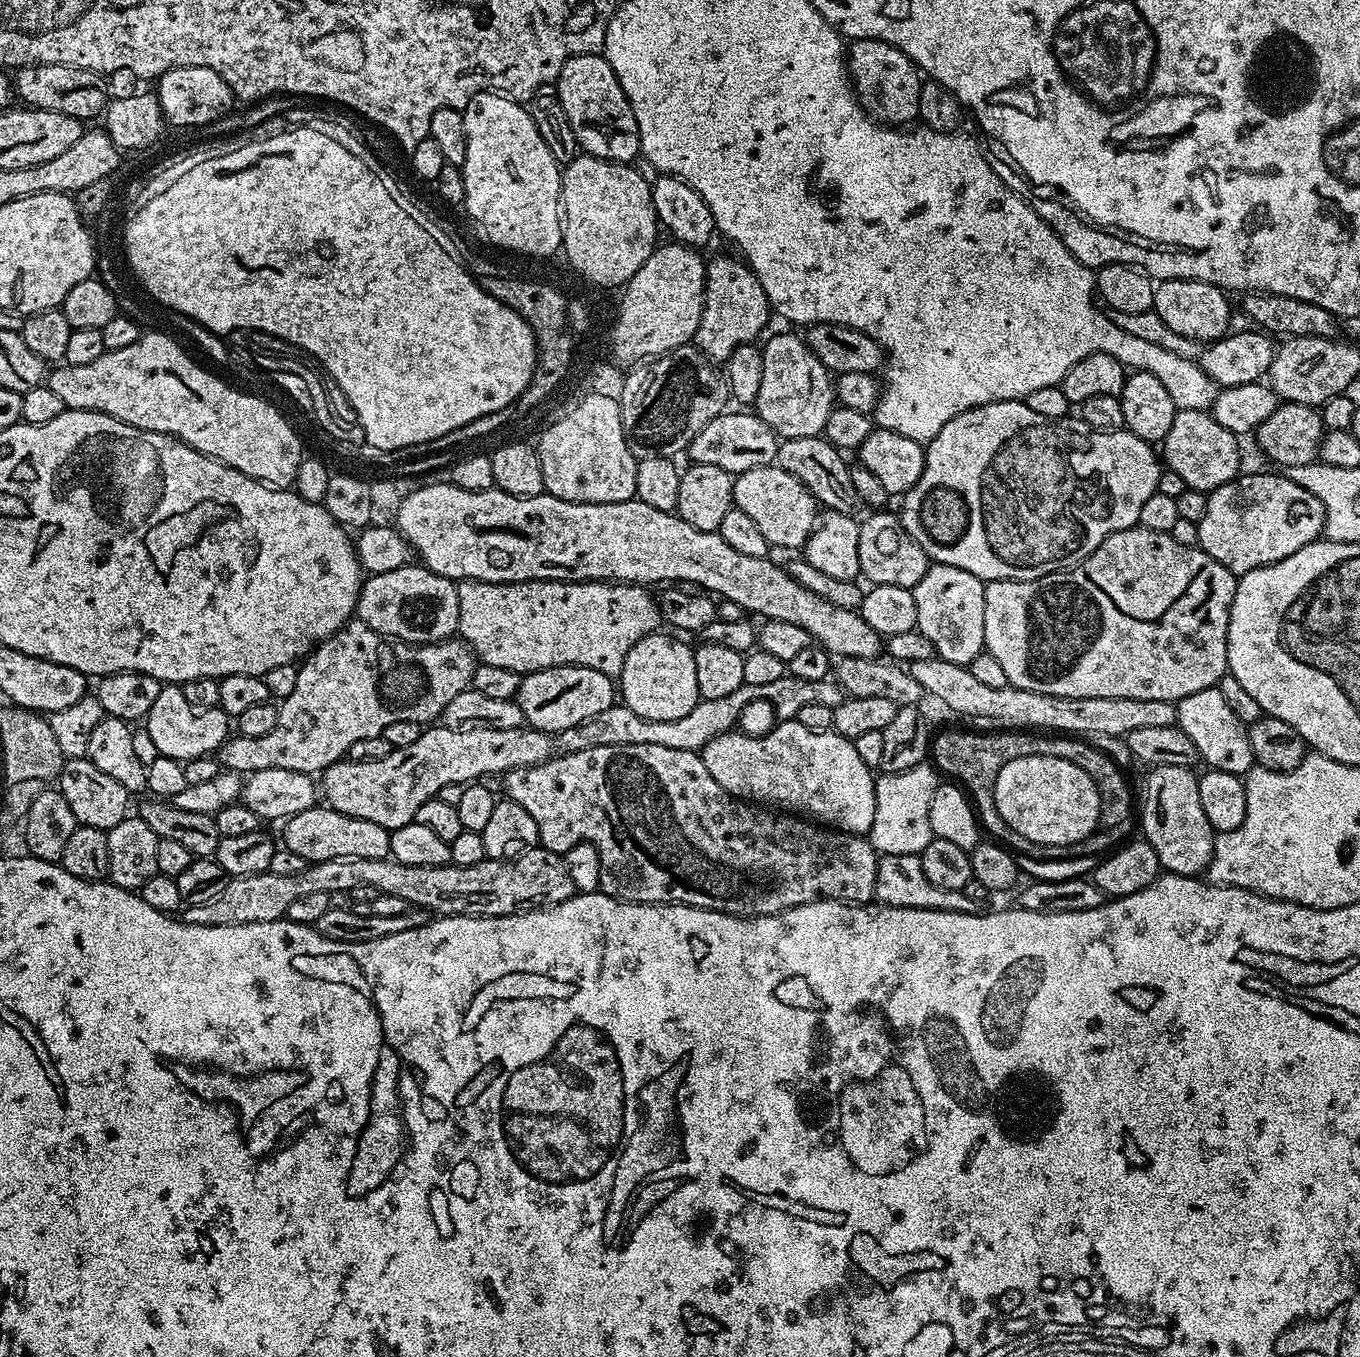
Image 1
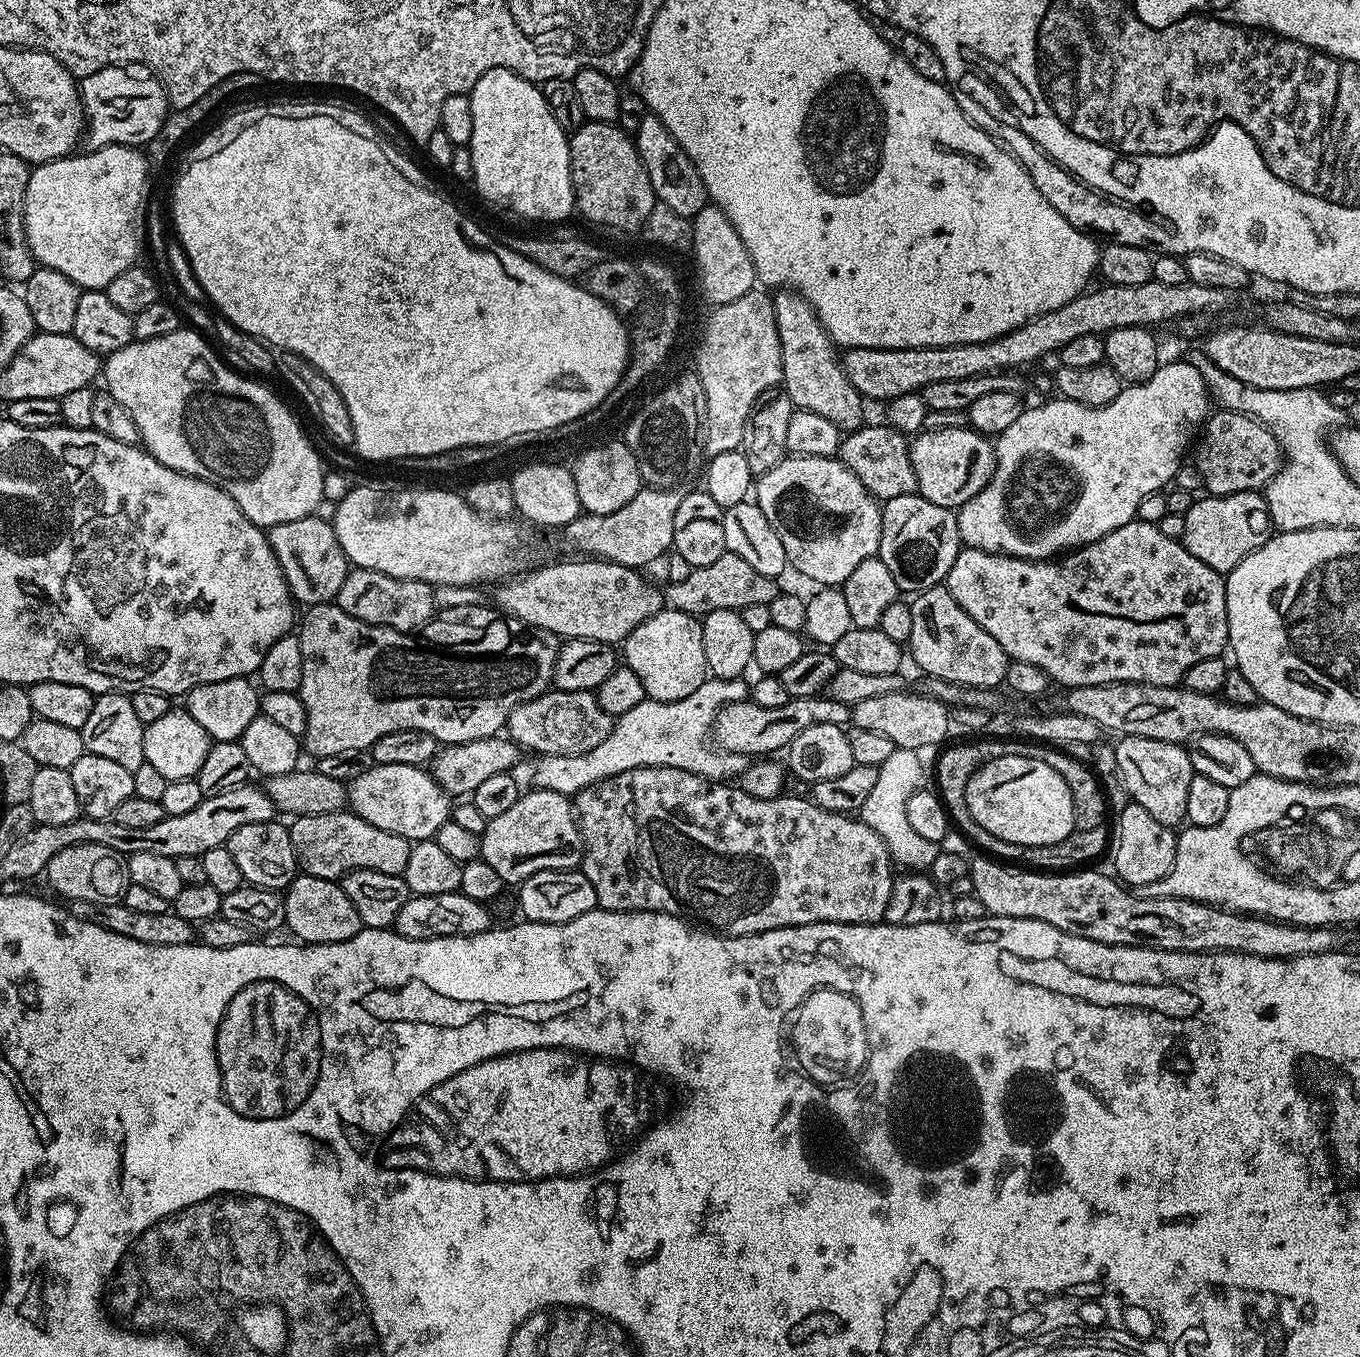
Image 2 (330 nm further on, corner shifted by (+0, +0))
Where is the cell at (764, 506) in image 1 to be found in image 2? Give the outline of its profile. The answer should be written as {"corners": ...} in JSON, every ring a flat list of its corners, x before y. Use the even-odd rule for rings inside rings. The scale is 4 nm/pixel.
{"corners":[[793,456,781,460,774,470,759,477,754,484,754,502,766,514,770,526,782,538,789,565,797,568,816,586,840,586,862,562,877,555,882,542,881,501,868,492,866,486,838,458,831,456]]}

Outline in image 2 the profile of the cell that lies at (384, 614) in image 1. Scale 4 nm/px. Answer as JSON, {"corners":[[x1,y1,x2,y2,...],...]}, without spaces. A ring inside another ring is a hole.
{"corners":[[353,567,346,582,342,582,342,590,338,590,334,603,346,610,350,618,412,634,423,628,438,611,432,589,433,585,421,580,394,578,378,570]]}

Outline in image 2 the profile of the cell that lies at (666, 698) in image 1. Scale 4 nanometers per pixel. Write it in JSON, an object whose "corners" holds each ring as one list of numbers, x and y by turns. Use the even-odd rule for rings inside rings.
{"corners":[[665,610,646,618,623,641,622,656,627,667,642,678,644,695,647,699,658,702,678,702,702,686,708,672,706,650,702,646,702,623,697,617,675,610]]}

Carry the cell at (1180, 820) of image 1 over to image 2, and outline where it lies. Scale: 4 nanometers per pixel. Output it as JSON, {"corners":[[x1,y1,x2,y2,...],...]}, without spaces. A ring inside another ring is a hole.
{"corners":[[1120,736,1117,741,1118,770,1129,801,1142,806,1162,826,1179,829,1186,820,1186,797,1194,775,1187,747,1141,736]]}

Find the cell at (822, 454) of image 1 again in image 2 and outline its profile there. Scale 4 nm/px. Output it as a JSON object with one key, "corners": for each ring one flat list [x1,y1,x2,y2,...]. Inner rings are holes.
{"corners":[[887,423,871,424,843,437,838,459,854,470,868,492,881,502,913,495,916,492,916,474,909,437,896,428,888,427]]}

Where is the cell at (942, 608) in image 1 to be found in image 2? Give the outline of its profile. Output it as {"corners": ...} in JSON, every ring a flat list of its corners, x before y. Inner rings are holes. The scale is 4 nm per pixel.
{"corners":[[937,586,919,593,911,601,911,606,914,627,910,630,907,647,910,649,910,660,925,672,925,677,954,682,967,688,993,690,999,689,999,684,1003,685,1007,681,1010,657,1002,650,1002,646,998,646,998,642,994,642,994,638,990,638,990,634,986,634,986,630,982,630,982,626,978,626,978,622,974,622,974,618,970,618,970,614,966,614,966,610,962,610,962,606,958,606,958,602,954,602,947,587]]}

